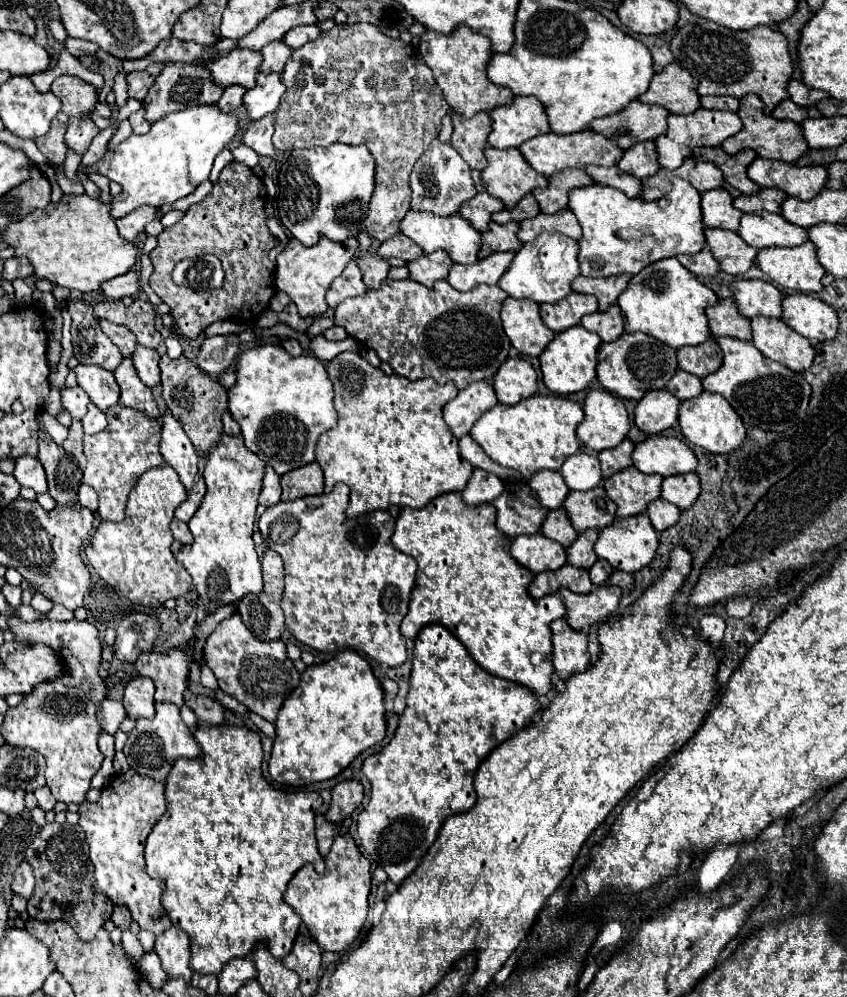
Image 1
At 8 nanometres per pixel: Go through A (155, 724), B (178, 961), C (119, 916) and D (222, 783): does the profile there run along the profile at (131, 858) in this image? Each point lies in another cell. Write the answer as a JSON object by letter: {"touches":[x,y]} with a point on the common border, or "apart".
{"A":{"touches":[146,775]},"B":{"touches":[164,930]},"C":{"touches":[127,910]},"D":{"touches":[145,861]}}

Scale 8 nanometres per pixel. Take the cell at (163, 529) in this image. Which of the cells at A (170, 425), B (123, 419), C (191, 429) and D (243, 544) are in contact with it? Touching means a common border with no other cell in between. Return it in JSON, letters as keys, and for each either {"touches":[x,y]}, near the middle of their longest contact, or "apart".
{"A":{"touches":[178,476]},"B":{"touches":[128,496]},"C":"apart","D":{"touches":[184,568]}}

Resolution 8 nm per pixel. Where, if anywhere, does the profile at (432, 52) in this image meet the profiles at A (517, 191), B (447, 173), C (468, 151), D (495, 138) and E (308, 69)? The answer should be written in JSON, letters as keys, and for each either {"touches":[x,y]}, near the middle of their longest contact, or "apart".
{"A":"apart","B":"apart","C":{"touches":[466,116]},"D":{"touches":[502,104]},"E":{"touches":[434,79]}}

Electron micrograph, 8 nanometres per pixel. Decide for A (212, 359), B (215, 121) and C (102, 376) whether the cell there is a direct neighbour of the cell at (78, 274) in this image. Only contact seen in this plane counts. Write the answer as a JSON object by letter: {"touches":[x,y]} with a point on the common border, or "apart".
{"A":"apart","B":{"touches":[110,214]},"C":"apart"}

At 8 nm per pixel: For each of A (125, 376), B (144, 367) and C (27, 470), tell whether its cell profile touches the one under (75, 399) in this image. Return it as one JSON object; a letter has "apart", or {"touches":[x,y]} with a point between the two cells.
{"A":"apart","B":"apart","C":"apart"}

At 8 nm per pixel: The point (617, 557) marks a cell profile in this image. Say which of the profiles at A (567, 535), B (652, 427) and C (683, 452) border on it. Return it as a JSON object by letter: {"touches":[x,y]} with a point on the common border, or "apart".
{"A":"apart","B":"apart","C":"apart"}

